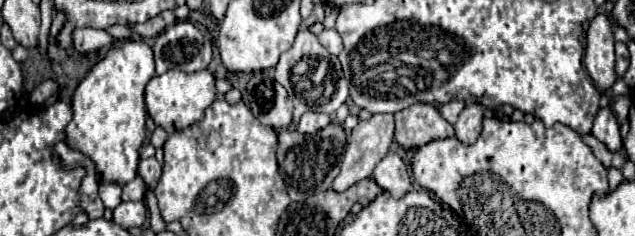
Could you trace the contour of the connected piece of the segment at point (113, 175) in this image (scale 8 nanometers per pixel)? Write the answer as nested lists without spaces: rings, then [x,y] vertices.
[[[134,37],[112,45],[88,71],[72,97],[74,117],[66,127],[70,147],[86,153],[96,163],[98,181],[128,183],[136,177],[138,149],[146,139],[144,87],[154,77],[154,53],[146,39]]]

